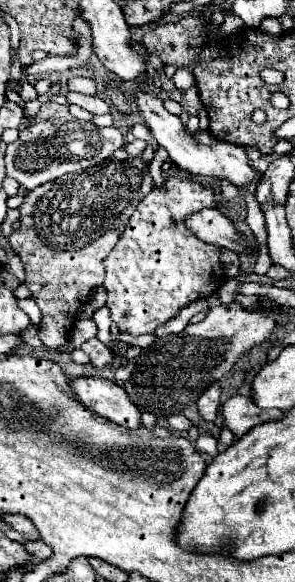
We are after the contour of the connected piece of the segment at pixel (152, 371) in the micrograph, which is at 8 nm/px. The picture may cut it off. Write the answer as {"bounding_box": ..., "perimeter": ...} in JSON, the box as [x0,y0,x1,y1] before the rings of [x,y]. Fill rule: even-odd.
{"bounding_box":[123,293,275,425],"perimeter":[[[211,293],[205,301],[209,311],[201,323],[187,325],[177,335],[155,339],[153,345],[141,349],[135,357],[135,371],[123,383],[123,389],[141,411],[149,411],[157,417],[181,413],[199,425],[203,421],[195,405],[199,395],[229,373],[241,353],[261,345],[275,331],[275,321],[271,321],[271,313],[267,311],[245,311],[237,303],[223,305],[217,293]]]}

